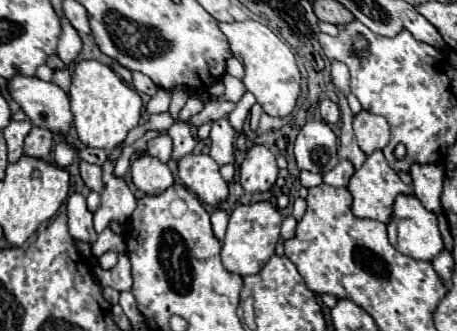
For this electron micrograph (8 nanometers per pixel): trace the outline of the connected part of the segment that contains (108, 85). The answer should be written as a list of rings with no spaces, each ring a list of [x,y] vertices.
[[[80,61],[76,65],[74,83],[70,89],[70,103],[78,137],[88,147],[100,147],[104,151],[110,151],[126,139],[130,129],[140,123],[140,95],[128,83],[124,83],[118,73],[98,61]]]

